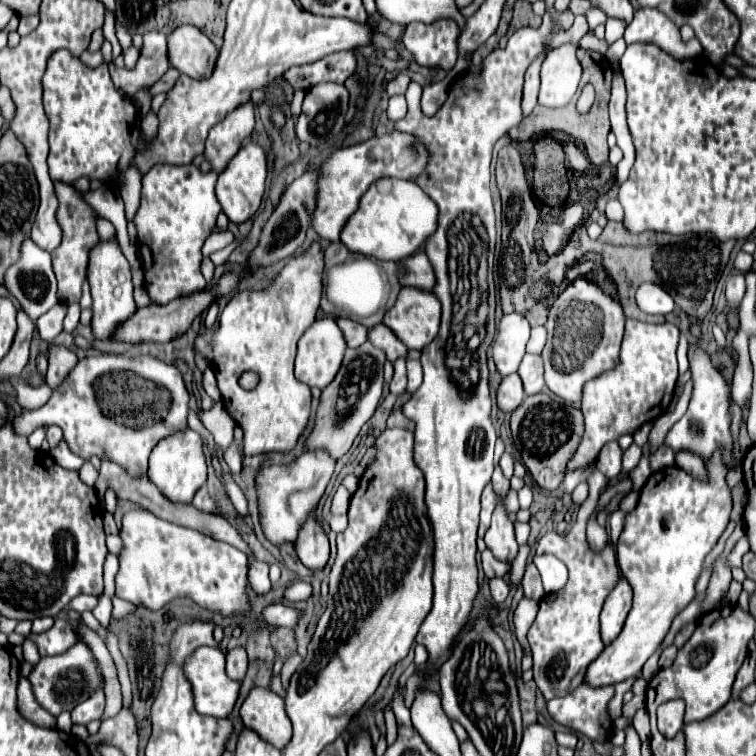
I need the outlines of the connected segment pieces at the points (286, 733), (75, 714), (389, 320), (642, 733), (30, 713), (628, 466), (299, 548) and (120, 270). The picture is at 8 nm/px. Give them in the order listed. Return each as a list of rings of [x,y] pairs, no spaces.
[[[254,688],[240,708],[244,726],[256,730],[276,748],[284,748],[292,736],[292,724],[284,712],[284,700],[270,688]]]
[[[96,692],[94,696],[90,696],[90,700],[78,704],[72,710],[72,722],[74,724],[88,724],[92,720],[100,720],[104,714],[104,692]]]
[[[402,288],[400,296],[384,316],[384,324],[410,348],[424,350],[440,328],[442,304],[432,292]]]
[[[645,708],[639,709],[634,718],[633,726],[638,733],[642,742],[645,742],[650,737],[650,721]]]
[[[24,676],[18,682],[18,708],[28,720],[34,720],[34,724],[46,726],[46,728],[56,728],[56,718],[36,702],[34,692],[32,692],[32,684]]]
[[[632,444],[626,452],[624,452],[624,458],[622,458],[622,472],[630,472],[638,466],[638,460],[642,456],[642,448],[638,444]]]
[[[310,514],[298,532],[298,538],[292,542],[300,562],[312,570],[324,568],[330,556],[330,544],[328,536],[322,528],[322,522],[316,518],[316,514]]]
[[[116,240],[96,244],[88,262],[88,280],[92,288],[92,322],[90,322],[92,334],[96,340],[112,340],[114,330],[122,326],[126,320],[130,320],[134,312],[138,310],[134,302],[130,266],[128,266],[128,260],[122,256]]]

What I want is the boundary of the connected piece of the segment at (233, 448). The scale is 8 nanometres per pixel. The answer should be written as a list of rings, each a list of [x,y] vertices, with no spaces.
[[[232,440],[232,444],[230,444],[228,450],[226,450],[226,464],[230,466],[232,474],[240,472],[240,468],[242,468],[242,454],[240,454],[240,450],[238,450],[238,442],[236,442],[236,440]]]

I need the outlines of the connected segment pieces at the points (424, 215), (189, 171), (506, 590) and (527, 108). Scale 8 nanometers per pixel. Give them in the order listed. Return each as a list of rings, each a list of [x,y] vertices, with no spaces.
[[[382,178],[362,196],[358,212],[350,216],[340,240],[350,252],[374,256],[378,260],[404,260],[412,256],[438,228],[438,208],[434,200],[410,180]]]
[[[156,164],[142,178],[142,202],[134,222],[138,230],[144,282],[154,304],[168,304],[178,296],[192,294],[208,286],[200,274],[200,248],[210,236],[216,216],[222,210],[214,194],[216,178],[218,176],[214,172],[202,174],[194,164]]]
[[[492,578],[490,580],[490,594],[496,604],[502,604],[510,594],[510,582],[506,578]]]
[[[540,56],[528,70],[526,70],[526,78],[524,78],[524,94],[522,94],[522,112],[524,116],[528,116],[538,100],[538,84],[540,84],[540,64],[542,64],[544,56]]]

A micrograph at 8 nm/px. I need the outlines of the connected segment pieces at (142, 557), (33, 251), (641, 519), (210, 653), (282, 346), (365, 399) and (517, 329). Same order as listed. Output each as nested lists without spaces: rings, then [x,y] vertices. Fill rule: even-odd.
[[[130,510],[124,514],[120,538],[124,548],[116,574],[118,598],[158,610],[178,596],[190,596],[202,608],[220,612],[222,616],[240,614],[248,608],[248,556],[238,548],[198,530],[160,520],[146,510]]]
[[[26,240],[22,244],[22,256],[18,260],[18,264],[14,264],[14,268],[10,268],[10,272],[6,272],[6,286],[8,292],[12,294],[12,298],[16,298],[22,308],[26,308],[26,312],[30,312],[32,320],[36,320],[38,316],[42,316],[44,312],[48,312],[52,306],[56,306],[58,300],[58,288],[56,288],[56,276],[52,272],[52,264],[50,264],[50,254],[42,252],[42,248],[38,248],[34,242]]]
[[[714,456],[714,460],[706,462],[710,482],[702,484],[694,480],[690,474],[678,470],[672,472],[672,466],[654,472],[644,488],[640,490],[640,500],[638,506],[626,516],[624,528],[616,546],[616,556],[618,556],[618,566],[622,570],[622,576],[630,582],[634,590],[634,602],[632,610],[626,618],[626,624],[620,632],[620,636],[604,648],[602,656],[590,664],[586,672],[586,682],[590,686],[608,686],[608,684],[618,684],[624,682],[626,678],[638,676],[642,672],[644,662],[656,652],[656,648],[662,644],[664,636],[668,634],[672,620],[680,610],[684,610],[694,598],[696,598],[696,582],[704,566],[704,558],[708,552],[716,546],[718,538],[728,526],[728,516],[732,510],[732,496],[730,490],[724,482],[726,476],[726,466],[722,464],[720,456]]]
[[[202,646],[198,650],[194,650],[182,664],[184,676],[190,680],[192,684],[192,692],[194,692],[194,704],[196,710],[200,714],[208,714],[214,718],[226,718],[238,698],[238,690],[240,690],[240,682],[234,682],[226,676],[226,668],[224,668],[224,654],[218,648],[208,648]]]
[[[312,242],[302,254],[294,256],[284,264],[284,268],[272,278],[272,282],[258,290],[258,292],[236,292],[232,300],[220,314],[218,330],[204,332],[196,338],[196,350],[204,352],[210,362],[210,368],[216,374],[218,388],[222,392],[222,402],[226,410],[232,414],[236,424],[242,428],[244,436],[244,456],[266,454],[266,452],[292,452],[308,426],[310,410],[312,410],[312,394],[310,388],[294,378],[294,358],[296,358],[296,344],[300,336],[312,326],[316,320],[316,312],[320,308],[322,298],[322,272],[324,272],[324,250],[320,242]],[[242,372],[256,372],[260,382],[254,390],[244,390],[238,386],[238,378]]]
[[[364,342],[360,348],[346,350],[338,376],[334,378],[332,384],[328,384],[322,390],[314,430],[312,430],[310,438],[306,440],[308,450],[326,448],[334,458],[340,458],[342,454],[346,454],[350,450],[360,428],[370,420],[370,416],[374,414],[374,410],[382,398],[384,362],[386,362],[386,354],[378,348],[374,348],[370,342]],[[348,396],[354,396],[354,400],[348,400],[350,406],[344,400]]]
[[[512,312],[500,320],[498,334],[492,344],[492,356],[502,376],[518,372],[522,356],[526,354],[528,340],[530,340],[530,324],[524,314]]]

